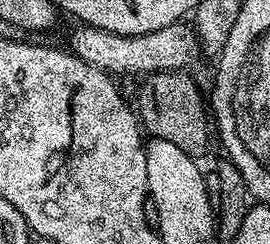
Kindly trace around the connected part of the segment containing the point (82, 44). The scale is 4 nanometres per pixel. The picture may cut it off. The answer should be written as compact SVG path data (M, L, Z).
M186 22L164 26L164 30L152 30L152 34L139 36L121 36L82 24L71 34L68 48L93 68L101 68L118 78L134 76L137 72L151 74L186 70L189 69L189 64L200 56L198 33Z

